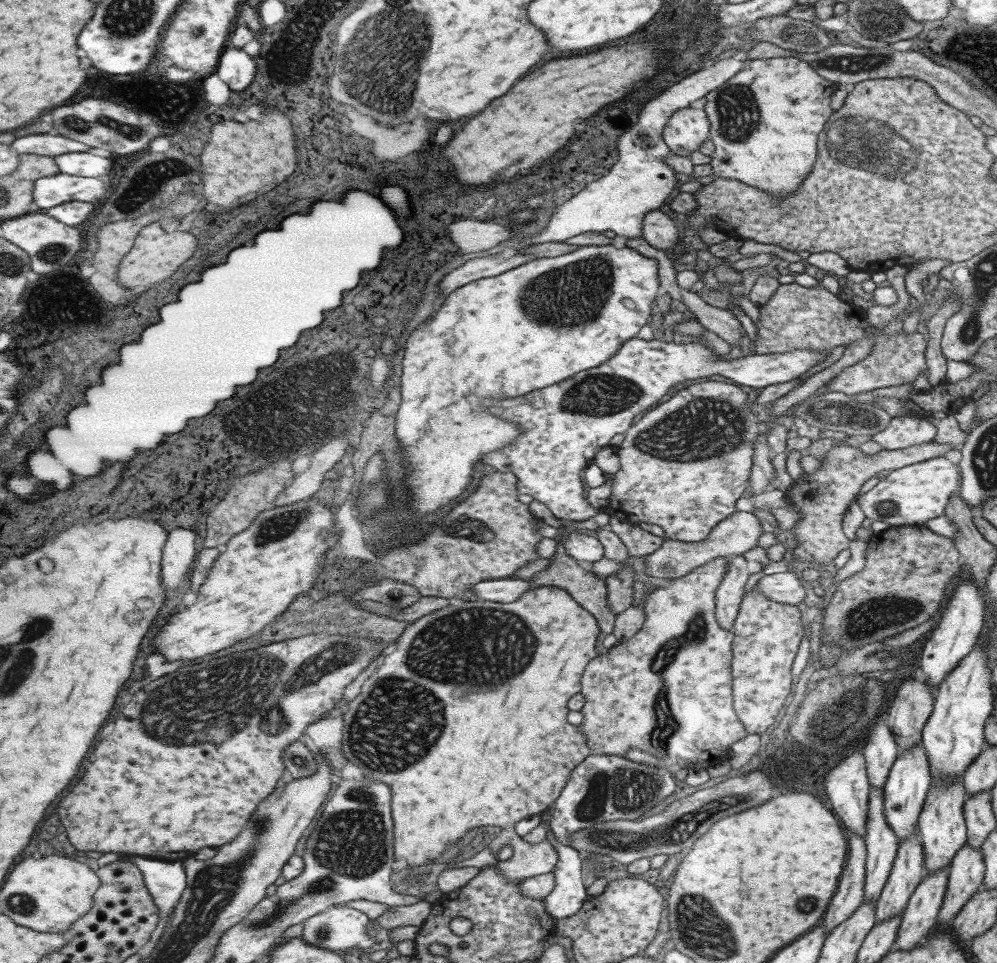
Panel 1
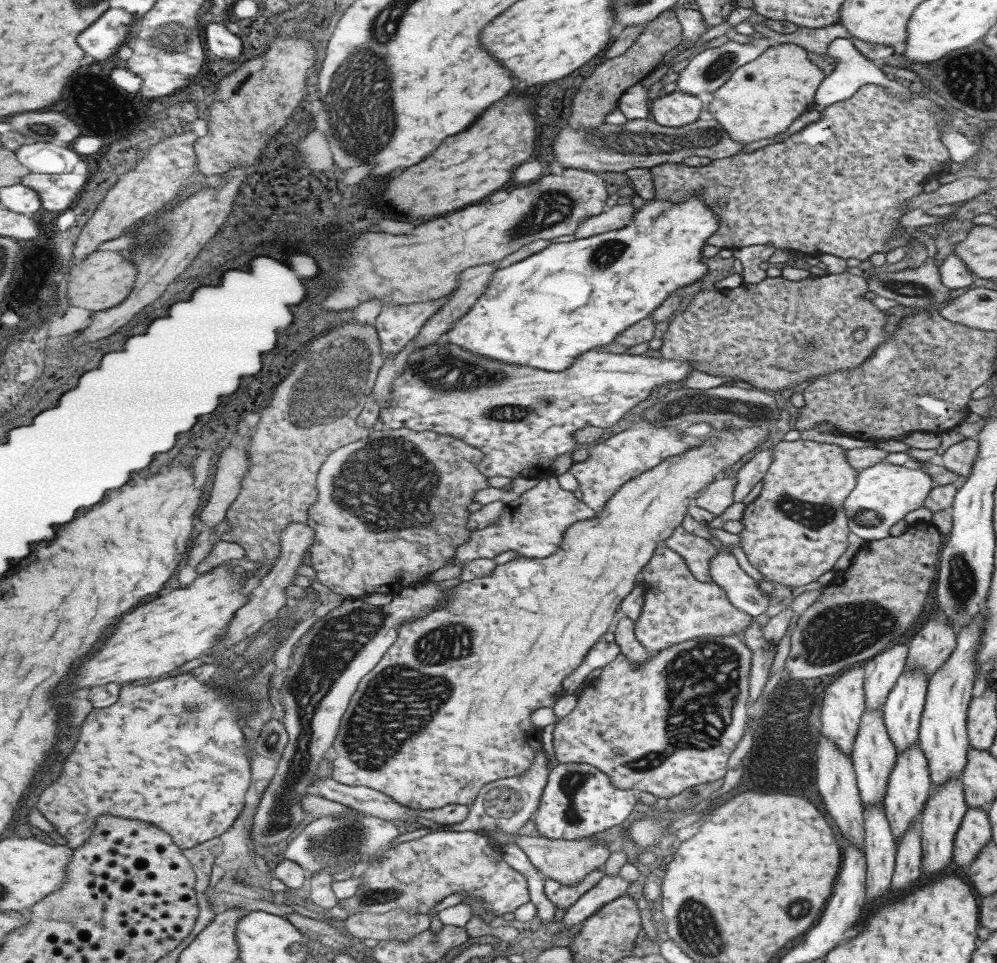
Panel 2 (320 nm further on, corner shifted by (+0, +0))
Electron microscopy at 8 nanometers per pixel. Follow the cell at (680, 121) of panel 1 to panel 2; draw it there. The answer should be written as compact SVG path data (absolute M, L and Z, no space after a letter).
M672 91L651 104L653 120L664 127L679 128L701 118L700 101L692 94Z

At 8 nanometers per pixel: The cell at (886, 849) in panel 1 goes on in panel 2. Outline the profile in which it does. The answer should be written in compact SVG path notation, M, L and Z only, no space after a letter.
M882 709L867 710L861 713L859 726L852 744L850 759L856 778L856 785L861 799L861 806L870 807L873 803L881 803L885 794L885 785L890 770L896 759L896 748L883 726Z

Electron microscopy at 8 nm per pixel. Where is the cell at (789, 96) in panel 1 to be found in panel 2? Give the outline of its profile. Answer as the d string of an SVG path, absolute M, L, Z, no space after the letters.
M772 43L759 57L739 66L731 76L713 92L707 115L715 119L727 136L737 144L750 144L773 138L787 129L802 112L813 109L813 97L824 77L821 70L807 59L806 51L792 43Z

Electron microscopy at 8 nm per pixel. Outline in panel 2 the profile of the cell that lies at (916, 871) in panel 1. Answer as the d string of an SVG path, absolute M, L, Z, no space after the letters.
M919 741L904 751L896 753L893 768L886 780L885 794L882 798L884 813L889 823L894 843L897 844L900 836L906 831L911 821L918 821L922 806L930 793L930 776L928 762L921 750Z

